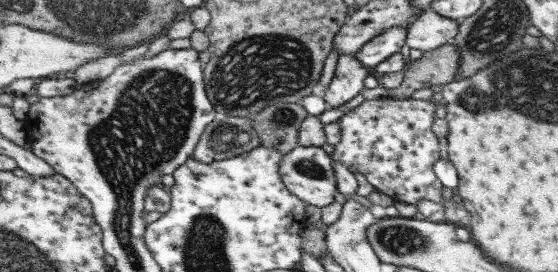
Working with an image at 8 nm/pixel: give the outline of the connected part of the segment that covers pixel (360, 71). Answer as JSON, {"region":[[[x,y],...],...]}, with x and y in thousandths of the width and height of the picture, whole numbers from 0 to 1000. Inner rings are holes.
{"region":[[[611,199],[606,210],[602,265],[582,342],[588,397],[608,397],[633,368],[654,327],[661,257],[634,202]]]}

